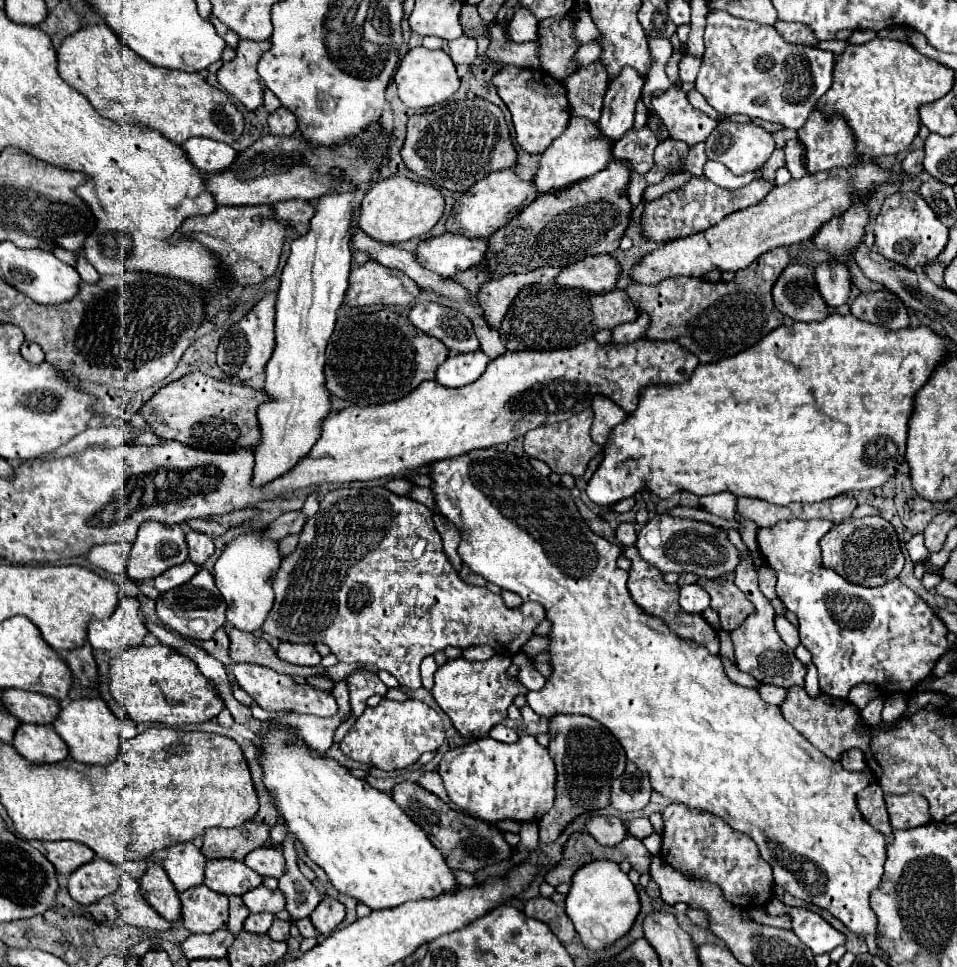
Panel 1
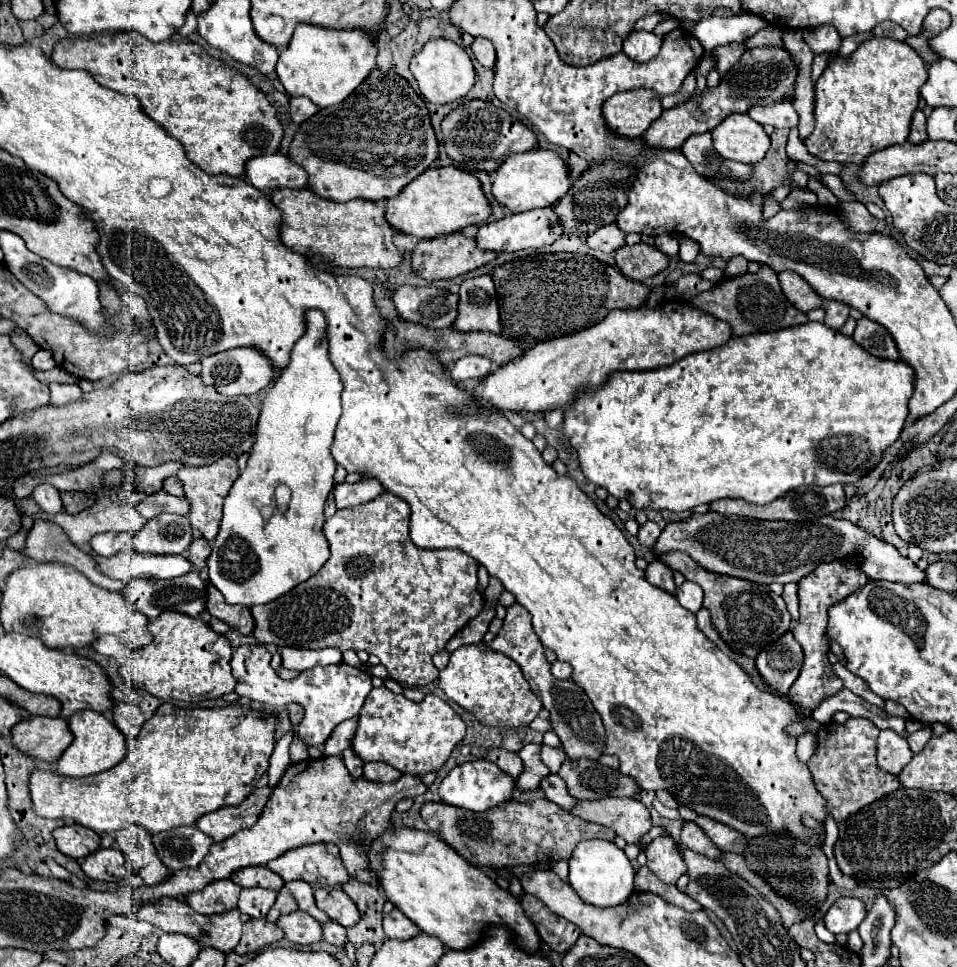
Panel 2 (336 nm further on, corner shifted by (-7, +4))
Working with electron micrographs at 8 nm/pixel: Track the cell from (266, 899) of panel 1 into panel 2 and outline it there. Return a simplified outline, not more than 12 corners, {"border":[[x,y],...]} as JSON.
{"border":[[243,888],[239,910],[251,918],[265,918],[277,892]]}

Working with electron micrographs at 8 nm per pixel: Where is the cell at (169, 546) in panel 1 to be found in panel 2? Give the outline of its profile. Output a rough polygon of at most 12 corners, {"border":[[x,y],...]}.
{"border":[[161,514],[133,536],[143,554],[183,554],[187,516]]}

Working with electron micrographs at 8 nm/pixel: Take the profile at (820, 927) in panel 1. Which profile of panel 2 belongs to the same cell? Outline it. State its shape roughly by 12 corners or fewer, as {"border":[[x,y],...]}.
{"border":[[839,898],[823,916],[833,934],[849,934],[867,910],[857,898]]}

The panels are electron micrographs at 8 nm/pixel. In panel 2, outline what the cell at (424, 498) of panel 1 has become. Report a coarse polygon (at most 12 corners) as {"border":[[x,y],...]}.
{"border":[[375,478],[333,488],[337,508],[373,500],[383,486]]}

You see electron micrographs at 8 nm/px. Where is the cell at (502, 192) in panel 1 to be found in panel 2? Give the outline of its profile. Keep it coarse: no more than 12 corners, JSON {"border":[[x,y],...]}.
{"border":[[537,148],[509,156],[491,192],[503,208],[553,206],[571,186],[567,164]]}

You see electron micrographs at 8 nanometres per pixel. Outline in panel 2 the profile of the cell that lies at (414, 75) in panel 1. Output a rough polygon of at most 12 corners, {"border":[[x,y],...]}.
{"border":[[429,40],[409,70],[433,104],[461,100],[475,84],[469,54]]}

